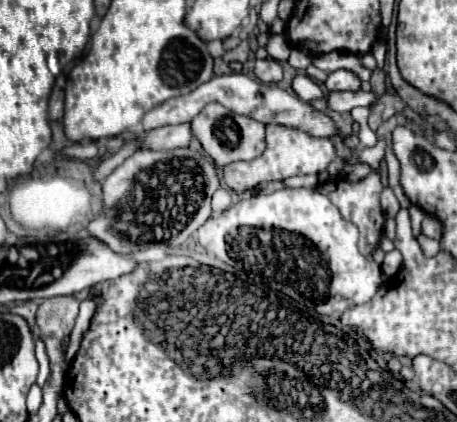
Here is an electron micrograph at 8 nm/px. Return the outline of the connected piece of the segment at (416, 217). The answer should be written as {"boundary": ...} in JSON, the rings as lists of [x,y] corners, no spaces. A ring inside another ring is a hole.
{"boundary":[[[411,205],[409,208],[409,214],[411,218],[413,234],[415,238],[417,238],[420,234],[421,222],[426,216],[426,213],[422,209],[418,208],[418,206]]]}

